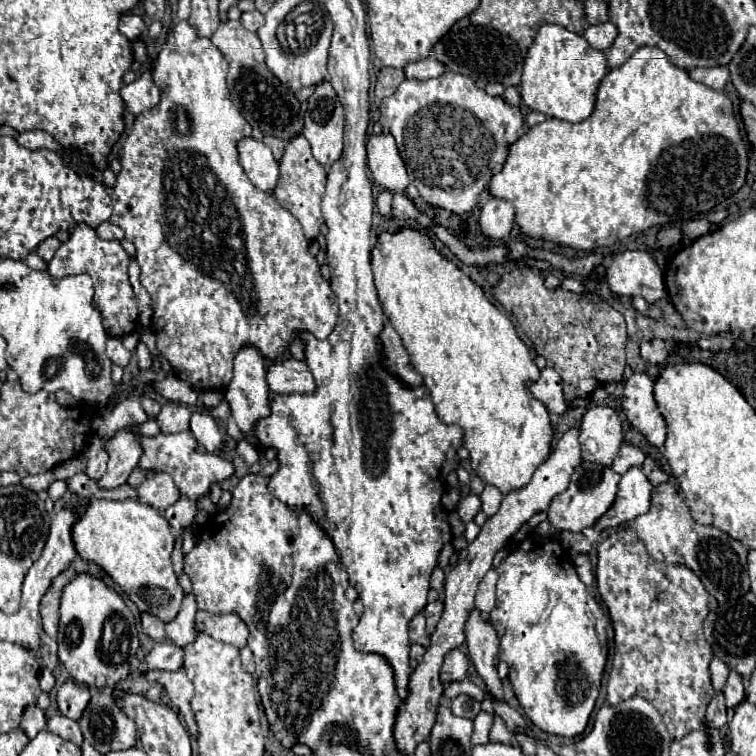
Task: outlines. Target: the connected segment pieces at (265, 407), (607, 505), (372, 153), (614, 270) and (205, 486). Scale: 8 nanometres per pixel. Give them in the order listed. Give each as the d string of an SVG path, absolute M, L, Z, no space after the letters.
M243 347L239 355L235 357L235 369L233 369L233 379L227 385L225 399L231 407L231 415L237 421L245 441L253 447L259 447L259 439L253 433L255 425L259 419L265 419L271 415L269 409L269 385L267 385L267 369L265 369L265 359L255 351L255 347Z
M583 461L573 473L569 489L559 493L551 501L551 505L547 509L547 519L553 523L555 529L573 531L573 533L579 533L579 531L595 525L611 509L615 495L617 495L619 479L621 479L621 475L615 473L611 467L603 467L603 465L597 465L597 463Z
M373 135L367 139L367 165L377 185L391 193L405 193L409 175L391 135Z
M625 251L615 255L607 269L605 283L617 295L641 295L649 303L665 297L663 271L647 251Z
M181 431L175 435L167 435L167 433L159 433L155 437L143 437L141 439L141 461L139 461L139 469L143 471L163 471L169 473L175 481L175 487L179 489L181 495L185 495L191 501L197 501L201 497L205 497L213 485L227 481L233 473L235 473L235 465L233 461L215 455L215 453L207 453L207 451L199 451L197 449L199 443L193 437L191 431Z

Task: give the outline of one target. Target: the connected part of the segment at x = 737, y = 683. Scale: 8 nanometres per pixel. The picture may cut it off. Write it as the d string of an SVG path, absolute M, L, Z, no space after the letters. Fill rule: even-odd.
M735 671L729 673L727 683L723 687L723 693L725 693L727 707L735 707L745 699L745 687L743 687L743 681L741 681L739 673L735 673Z

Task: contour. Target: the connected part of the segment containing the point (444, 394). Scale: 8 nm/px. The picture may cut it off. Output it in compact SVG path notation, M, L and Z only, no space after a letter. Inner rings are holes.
M403 229L395 235L381 233L371 251L371 267L383 311L399 333L411 367L423 377L431 391L439 419L461 425L465 431L463 445L469 451L471 469L483 483L495 485L503 495L525 487L533 471L551 455L553 427L549 411L529 391L529 385L539 379L539 369L529 347L517 337L509 317L485 297L477 283L451 261L443 259L431 245L431 239L421 231Z

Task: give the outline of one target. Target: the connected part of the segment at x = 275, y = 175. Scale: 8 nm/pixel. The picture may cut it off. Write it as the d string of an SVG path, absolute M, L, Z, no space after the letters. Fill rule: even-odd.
M253 137L239 141L237 149L239 163L245 169L251 183L265 193L273 193L279 181L279 163L273 159L271 149L263 141L257 141Z

